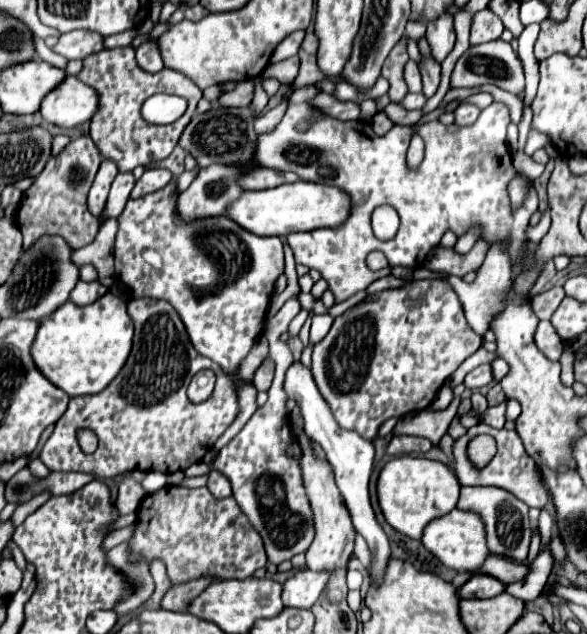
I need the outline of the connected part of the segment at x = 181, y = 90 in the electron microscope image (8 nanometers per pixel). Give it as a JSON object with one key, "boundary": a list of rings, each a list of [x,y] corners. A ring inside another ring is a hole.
{"boundary":[[[115,47],[105,49],[97,55],[89,55],[85,59],[85,69],[79,73],[79,79],[93,87],[99,95],[97,113],[91,117],[91,137],[97,143],[103,157],[109,157],[117,163],[119,171],[133,171],[137,165],[149,165],[151,161],[161,161],[169,157],[183,127],[195,113],[195,105],[201,99],[201,89],[185,75],[177,71],[163,69],[157,75],[149,75],[137,69],[135,49],[133,47]],[[157,93],[179,95],[187,99],[187,111],[169,125],[153,125],[141,117],[141,105],[145,99]]]}

